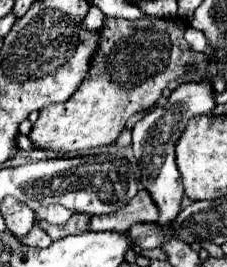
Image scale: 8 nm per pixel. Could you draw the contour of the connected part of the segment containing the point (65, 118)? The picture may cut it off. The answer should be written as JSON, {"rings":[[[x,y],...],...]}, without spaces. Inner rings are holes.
{"rings":[[[105,17],[103,27],[99,29],[99,41],[97,41],[97,53],[93,55],[93,61],[89,65],[89,79],[83,81],[77,87],[77,93],[65,103],[49,105],[39,111],[39,119],[33,123],[31,133],[27,135],[31,143],[37,149],[51,149],[57,153],[63,151],[79,151],[79,149],[91,149],[99,145],[111,145],[117,141],[119,133],[123,131],[127,119],[143,109],[149,109],[155,105],[155,101],[163,95],[165,89],[177,89],[181,83],[189,81],[203,81],[209,63],[205,61],[203,53],[193,53],[183,35],[189,23],[181,17],[175,19],[159,19],[159,17],[143,17],[135,21],[127,19],[115,19],[115,17]],[[187,65],[195,65],[195,73],[185,73]]]}

